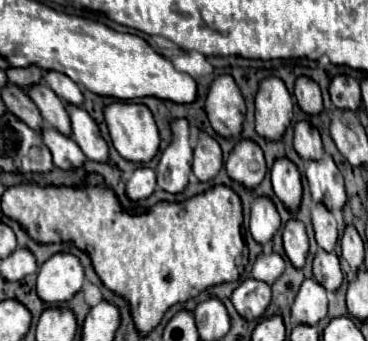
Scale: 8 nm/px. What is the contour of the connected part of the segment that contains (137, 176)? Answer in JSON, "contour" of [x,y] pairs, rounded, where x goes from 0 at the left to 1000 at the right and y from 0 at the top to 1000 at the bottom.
{"contour":[[[375,490],[342,537],[342,566],[364,589],[408,578],[418,554],[424,554],[424,507],[408,490]]]}

